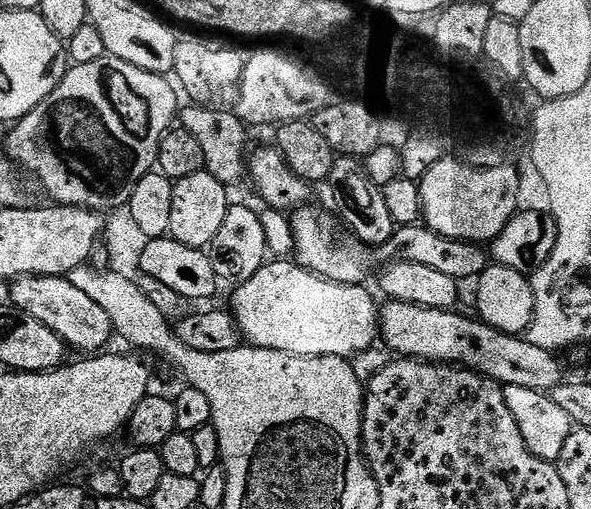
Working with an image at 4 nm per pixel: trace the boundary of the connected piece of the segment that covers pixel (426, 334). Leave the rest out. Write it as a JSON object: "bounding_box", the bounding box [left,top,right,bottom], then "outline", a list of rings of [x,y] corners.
{"bounding_box":[379,300,563,391],"outline":[[[392,300],[386,301],[379,310],[379,338],[383,343],[386,342],[391,349],[394,350],[394,355],[400,356],[405,360],[420,360],[423,362],[435,362],[438,364],[452,364],[460,366],[467,370],[475,370],[477,373],[482,374],[484,378],[490,378],[492,382],[501,383],[502,387],[506,386],[518,386],[519,388],[535,388],[536,390],[550,391],[554,390],[563,380],[563,374],[561,374],[561,362],[556,353],[552,350],[544,350],[543,348],[535,348],[535,344],[531,344],[528,337],[518,336],[516,334],[504,334],[499,332],[495,328],[486,326],[484,322],[478,320],[476,317],[470,316],[470,318],[464,318],[463,315],[457,314],[453,310],[432,310],[431,308],[423,308],[422,306],[416,306],[415,304],[403,304],[402,302],[395,302]]]}

